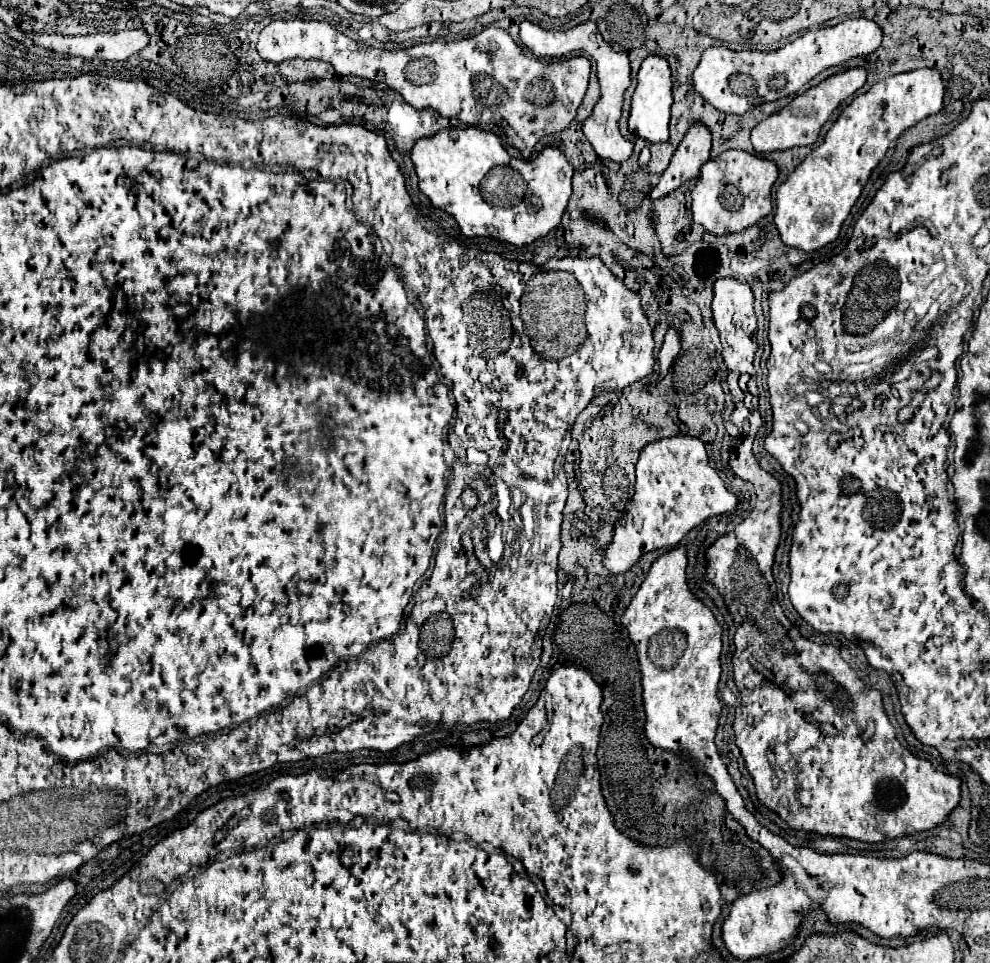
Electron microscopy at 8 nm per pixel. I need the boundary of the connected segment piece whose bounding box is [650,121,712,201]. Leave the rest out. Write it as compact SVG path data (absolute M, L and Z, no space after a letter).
M702 121L690 123L684 139L676 147L670 165L660 177L660 183L650 191L650 199L656 201L658 197L678 189L682 183L694 179L700 175L702 163L710 155L710 145L712 145L712 133Z

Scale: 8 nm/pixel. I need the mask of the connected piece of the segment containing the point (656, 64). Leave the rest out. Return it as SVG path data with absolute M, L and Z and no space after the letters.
M650 55L648 59L644 59L638 71L638 85L632 95L630 117L628 117L628 131L650 143L664 143L668 139L670 105L672 105L672 79L670 79L668 61L664 57Z

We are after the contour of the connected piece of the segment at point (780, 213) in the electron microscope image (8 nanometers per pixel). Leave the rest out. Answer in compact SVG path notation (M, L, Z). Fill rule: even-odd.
M936 69L898 73L858 95L828 129L824 143L812 149L778 187L774 223L782 243L802 251L814 251L832 243L886 149L902 131L936 115L942 109L942 99L944 85Z

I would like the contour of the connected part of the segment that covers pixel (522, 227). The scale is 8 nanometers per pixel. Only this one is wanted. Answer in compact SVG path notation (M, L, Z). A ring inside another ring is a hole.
M476 127L444 129L430 139L420 139L410 157L416 167L420 191L430 199L432 207L450 213L466 237L496 237L516 247L528 245L558 227L572 195L570 181L574 169L560 149L547 146L534 159L512 158L510 161L500 137ZM496 165L516 167L516 171L524 175L526 195L517 205L492 207L482 199L478 191L480 181Z

